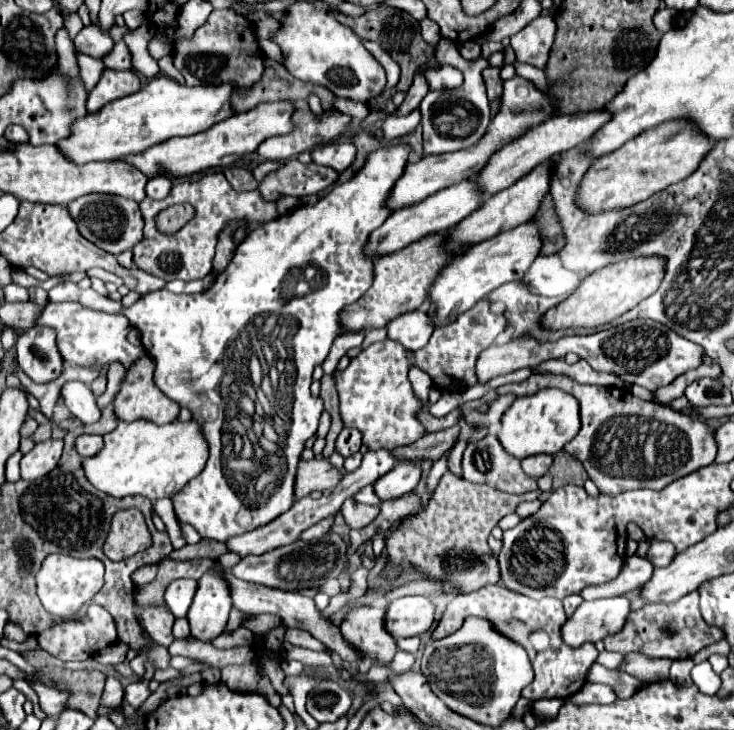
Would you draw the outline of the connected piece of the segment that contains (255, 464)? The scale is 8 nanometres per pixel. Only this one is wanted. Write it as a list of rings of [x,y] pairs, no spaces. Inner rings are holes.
[[[396,144],[396,146],[388,146],[388,148],[378,148],[374,152],[370,152],[366,156],[366,162],[364,166],[344,184],[338,184],[334,186],[332,192],[328,192],[318,204],[314,206],[300,206],[272,222],[266,222],[264,226],[256,228],[234,252],[234,258],[230,260],[230,264],[226,266],[224,272],[220,272],[212,284],[210,290],[202,292],[202,294],[172,294],[168,290],[158,290],[158,292],[150,292],[146,296],[142,296],[136,304],[132,304],[130,308],[124,308],[120,302],[114,302],[112,298],[106,298],[106,296],[100,296],[96,294],[92,288],[88,290],[82,290],[78,288],[76,284],[58,284],[54,286],[48,294],[50,294],[50,300],[52,302],[78,302],[86,308],[92,308],[92,310],[104,310],[104,312],[112,312],[112,314],[126,314],[128,322],[132,324],[132,328],[136,328],[140,332],[142,338],[142,344],[146,348],[146,352],[156,360],[156,372],[154,372],[154,382],[156,386],[172,400],[176,400],[180,406],[186,406],[192,410],[192,416],[196,422],[202,422],[202,428],[204,428],[204,436],[210,444],[210,458],[206,462],[206,468],[194,478],[190,480],[174,498],[174,512],[176,512],[176,518],[180,522],[186,522],[190,526],[194,526],[198,530],[198,534],[202,538],[210,538],[210,540],[216,540],[216,542],[226,542],[228,538],[236,536],[236,534],[244,534],[248,530],[254,530],[254,528],[260,528],[268,522],[272,522],[274,518],[278,518],[280,514],[284,514],[286,510],[292,508],[294,504],[294,478],[296,478],[296,466],[300,462],[300,454],[306,446],[306,440],[316,434],[316,428],[318,428],[318,420],[324,412],[324,402],[322,398],[314,398],[310,394],[310,384],[312,384],[312,372],[314,372],[314,366],[316,364],[322,364],[324,358],[328,356],[330,352],[330,346],[334,342],[334,338],[342,332],[342,326],[340,326],[340,312],[344,306],[350,306],[354,304],[370,286],[372,286],[372,280],[374,280],[374,260],[378,258],[376,254],[370,254],[366,252],[366,246],[368,246],[368,238],[372,234],[372,230],[376,230],[378,226],[382,226],[386,222],[386,218],[394,212],[386,206],[386,200],[390,196],[390,190],[394,188],[396,180],[404,174],[404,168],[408,164],[408,154],[412,152],[412,148],[408,144]],[[200,376],[210,376],[206,380],[210,380],[210,390],[204,390],[204,392],[198,392],[198,384],[196,380]],[[234,458],[240,458],[242,464],[240,464],[240,470],[234,470],[232,464],[228,464],[230,460]],[[240,512],[246,512],[246,522],[248,526],[240,526],[238,522],[238,514]]]

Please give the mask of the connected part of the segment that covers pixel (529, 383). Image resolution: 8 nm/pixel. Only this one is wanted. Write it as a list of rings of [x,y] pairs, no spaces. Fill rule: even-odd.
[[[532,374],[524,382],[500,386],[498,396],[508,392],[528,396],[542,388],[562,388],[578,400],[582,428],[564,450],[584,464],[590,480],[602,494],[614,496],[636,488],[662,490],[676,478],[710,466],[716,458],[718,444],[714,442],[714,430],[706,422],[664,404],[644,402],[622,388],[578,384],[556,374]]]

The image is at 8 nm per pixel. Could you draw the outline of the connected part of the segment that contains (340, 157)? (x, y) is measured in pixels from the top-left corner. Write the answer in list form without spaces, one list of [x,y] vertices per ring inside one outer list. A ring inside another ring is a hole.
[[[342,140],[342,142],[332,142],[332,144],[322,144],[322,146],[316,146],[310,156],[316,164],[322,164],[322,166],[328,166],[328,168],[334,168],[336,172],[342,172],[346,170],[352,162],[354,162],[354,154],[356,154],[356,148],[352,142],[348,140]]]

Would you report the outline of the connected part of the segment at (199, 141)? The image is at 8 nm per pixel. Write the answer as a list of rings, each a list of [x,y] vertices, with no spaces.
[[[290,100],[264,102],[248,112],[240,112],[240,114],[228,118],[226,122],[214,124],[210,130],[204,130],[202,134],[192,134],[186,138],[170,138],[150,150],[146,150],[146,154],[142,152],[142,154],[122,158],[122,160],[130,162],[138,170],[142,170],[148,178],[158,176],[160,168],[164,168],[172,176],[190,176],[190,174],[202,172],[206,168],[216,168],[216,166],[224,168],[248,154],[256,152],[260,142],[264,142],[266,138],[282,136],[282,134],[288,134],[290,130],[294,130],[294,120],[292,120],[294,110],[296,110],[294,102],[290,102]]]

